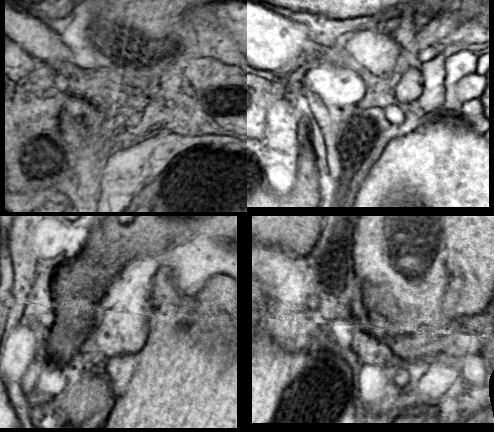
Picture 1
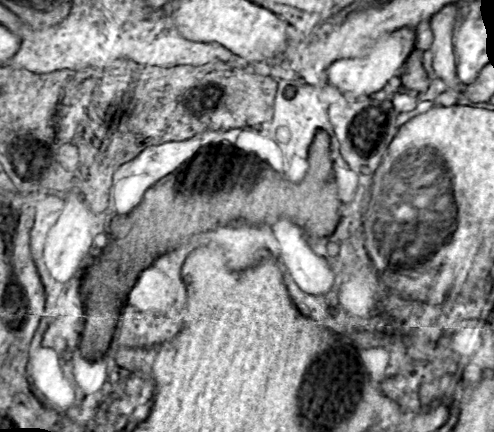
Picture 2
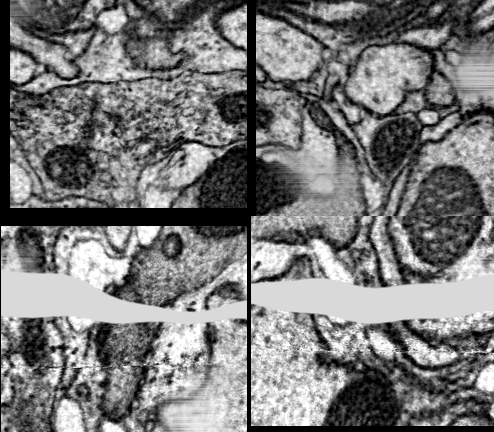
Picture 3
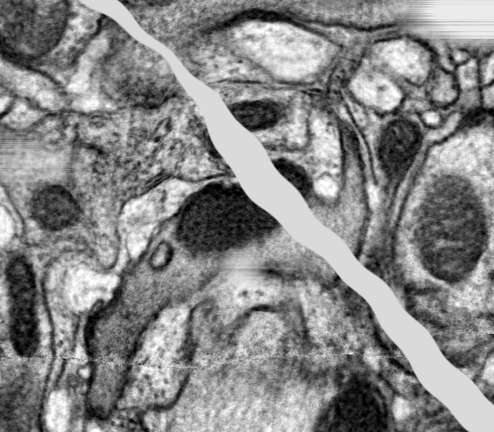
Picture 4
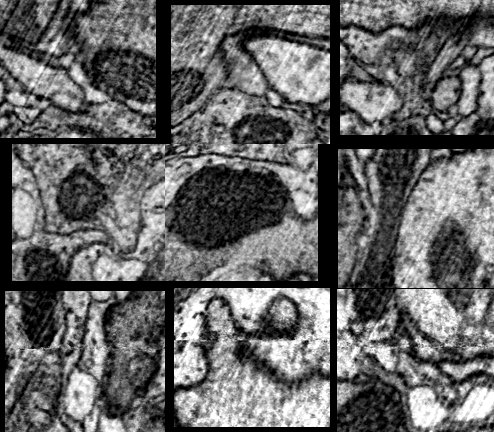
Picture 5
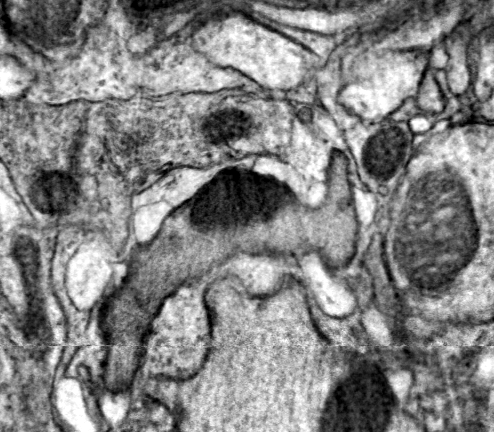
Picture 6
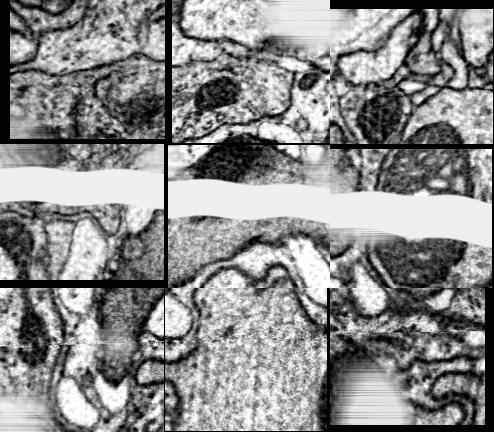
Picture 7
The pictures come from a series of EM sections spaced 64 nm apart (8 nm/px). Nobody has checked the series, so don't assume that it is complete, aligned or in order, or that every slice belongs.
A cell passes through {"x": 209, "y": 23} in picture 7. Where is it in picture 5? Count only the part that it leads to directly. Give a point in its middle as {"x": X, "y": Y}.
{"x": 305, "y": 75}

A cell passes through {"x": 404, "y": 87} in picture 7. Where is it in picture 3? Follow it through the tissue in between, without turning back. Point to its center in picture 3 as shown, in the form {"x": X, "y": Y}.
{"x": 430, "y": 118}

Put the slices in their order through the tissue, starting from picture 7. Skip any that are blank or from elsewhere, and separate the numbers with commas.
7, 2, 6, 3, 4, 1, 5

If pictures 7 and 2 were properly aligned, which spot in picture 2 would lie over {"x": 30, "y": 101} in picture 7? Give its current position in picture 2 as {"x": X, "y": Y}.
{"x": 10, "y": 98}

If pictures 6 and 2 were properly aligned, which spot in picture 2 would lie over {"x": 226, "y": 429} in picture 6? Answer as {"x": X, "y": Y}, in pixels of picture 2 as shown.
{"x": 200, "y": 403}

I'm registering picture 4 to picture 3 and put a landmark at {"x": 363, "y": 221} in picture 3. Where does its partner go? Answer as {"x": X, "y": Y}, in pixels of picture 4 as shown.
{"x": 368, "y": 235}

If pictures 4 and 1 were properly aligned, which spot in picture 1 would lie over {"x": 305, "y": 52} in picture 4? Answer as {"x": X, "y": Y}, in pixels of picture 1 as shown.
{"x": 271, "y": 37}

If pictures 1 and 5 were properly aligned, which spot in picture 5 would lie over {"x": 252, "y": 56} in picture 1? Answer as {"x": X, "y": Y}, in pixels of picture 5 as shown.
{"x": 281, "y": 89}

